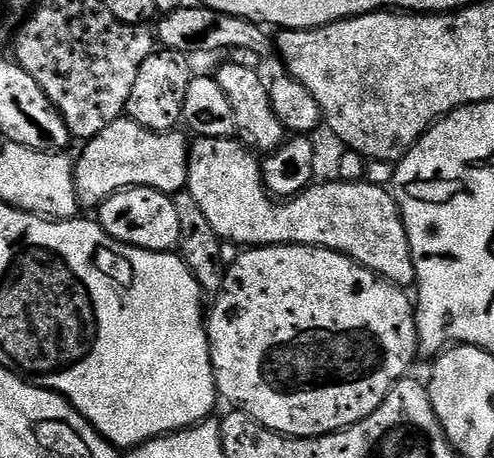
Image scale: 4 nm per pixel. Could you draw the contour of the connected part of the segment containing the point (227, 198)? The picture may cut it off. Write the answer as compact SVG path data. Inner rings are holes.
M195 137L187 146L187 158L189 159L189 175L187 176L186 192L193 195L193 200L201 207L201 212L205 215L205 219L209 219L209 224L213 226L213 231L217 231L217 235L224 242L230 243L230 241L232 241L235 245L243 245L239 247L262 247L265 245L316 245L318 249L334 249L336 253L343 253L347 257L353 258L356 265L363 265L366 269L372 269L378 277L383 277L387 281L392 281L392 283L397 286L411 287L415 285L415 268L413 267L411 248L409 247L409 239L407 238L407 232L405 231L403 216L399 214L399 204L395 202L394 196L392 196L386 188L383 190L379 185L370 185L366 179L360 179L358 181L334 179L335 181L327 181L324 185L319 185L320 183L312 183L295 197L288 197L282 203L277 203L276 198L268 193L265 183L263 182L263 167L260 158L256 156L252 150L248 149L242 141L238 139L226 141L218 137Z

